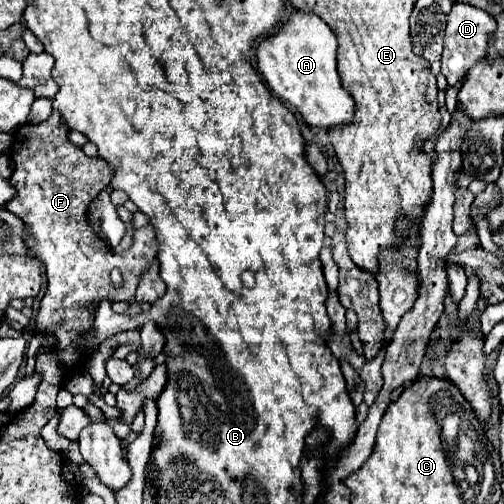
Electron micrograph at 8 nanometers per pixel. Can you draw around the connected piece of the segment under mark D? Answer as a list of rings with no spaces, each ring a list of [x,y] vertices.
[[[453,3],[449,15],[447,15],[447,29],[445,29],[445,47],[441,57],[441,73],[447,77],[449,85],[457,85],[465,73],[487,55],[487,43],[489,35],[497,29],[495,19],[469,3]]]

